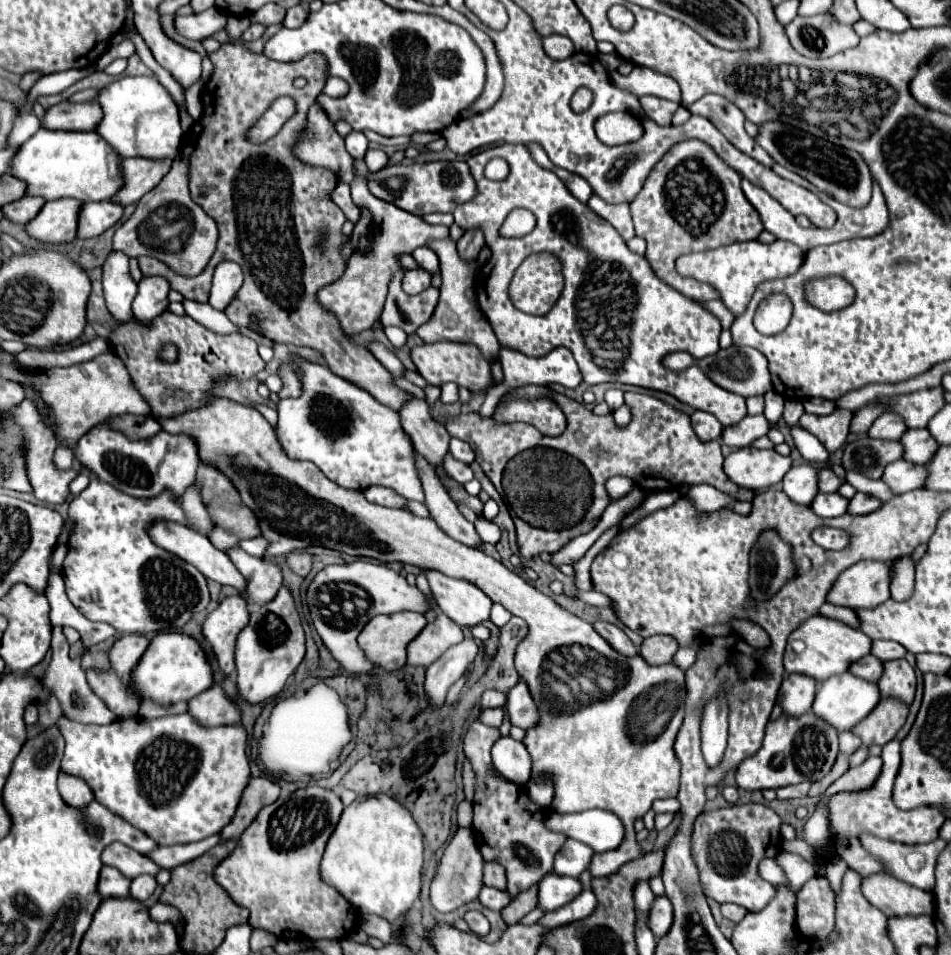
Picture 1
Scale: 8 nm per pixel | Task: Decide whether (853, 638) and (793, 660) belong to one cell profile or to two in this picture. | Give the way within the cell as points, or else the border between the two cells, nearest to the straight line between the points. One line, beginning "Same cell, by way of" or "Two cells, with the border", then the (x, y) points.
Same cell, by way of (835, 661)

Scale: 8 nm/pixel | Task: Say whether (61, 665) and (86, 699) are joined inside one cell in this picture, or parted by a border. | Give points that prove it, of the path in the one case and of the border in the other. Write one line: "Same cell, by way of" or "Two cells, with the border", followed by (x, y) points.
Same cell, by way of (82, 689)

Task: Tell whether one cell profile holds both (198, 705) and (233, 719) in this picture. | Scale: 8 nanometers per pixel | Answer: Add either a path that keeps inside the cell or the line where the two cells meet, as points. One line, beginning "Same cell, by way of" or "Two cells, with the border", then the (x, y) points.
Same cell, by way of (219, 706)

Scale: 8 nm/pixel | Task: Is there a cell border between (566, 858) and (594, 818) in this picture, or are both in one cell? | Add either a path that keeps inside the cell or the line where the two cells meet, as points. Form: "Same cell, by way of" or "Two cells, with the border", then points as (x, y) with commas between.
Two cells, with the border (567, 839), (574, 839), (580, 841), (581, 843), (585, 843), (585, 845), (591, 847), (591, 849), (594, 852)

